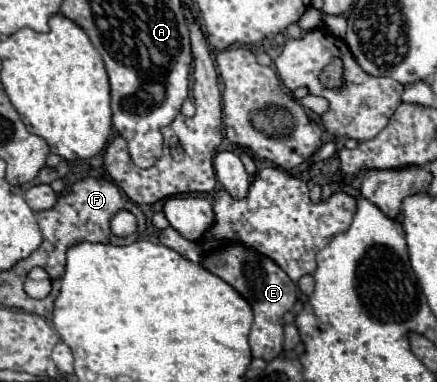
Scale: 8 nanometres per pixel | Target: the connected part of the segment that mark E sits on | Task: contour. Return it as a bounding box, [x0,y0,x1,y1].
[202,244,296,360]

